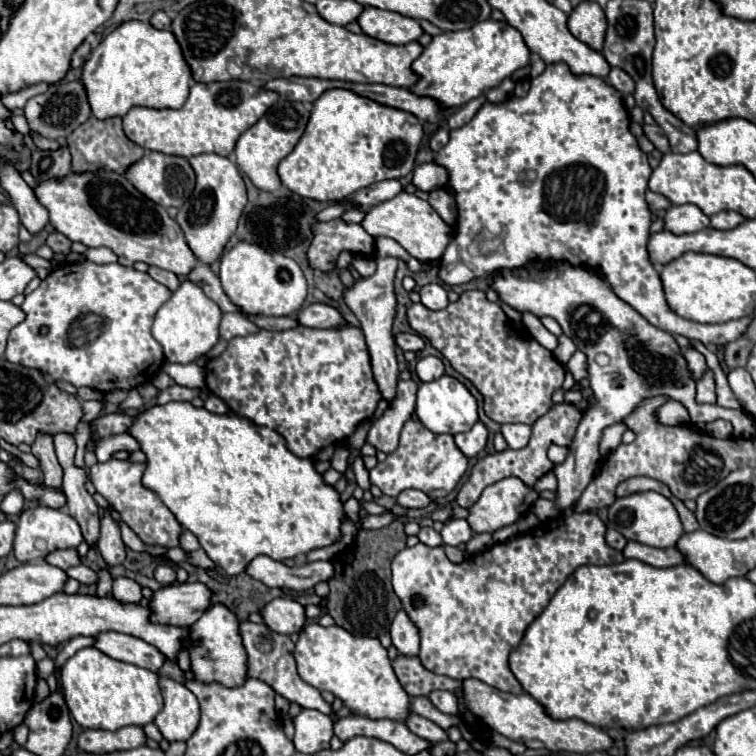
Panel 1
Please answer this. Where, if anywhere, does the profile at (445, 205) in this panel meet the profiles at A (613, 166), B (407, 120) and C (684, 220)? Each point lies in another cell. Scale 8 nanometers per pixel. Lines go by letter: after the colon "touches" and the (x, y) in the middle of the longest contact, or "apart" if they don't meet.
A: touches (455, 204)
B: apart
C: apart

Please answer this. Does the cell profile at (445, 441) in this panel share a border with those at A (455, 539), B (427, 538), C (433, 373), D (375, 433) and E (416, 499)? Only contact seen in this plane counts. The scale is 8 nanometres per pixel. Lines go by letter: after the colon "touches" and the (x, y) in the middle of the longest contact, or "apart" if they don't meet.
A: apart
B: apart
C: apart
D: touches (399, 436)
E: touches (418, 490)

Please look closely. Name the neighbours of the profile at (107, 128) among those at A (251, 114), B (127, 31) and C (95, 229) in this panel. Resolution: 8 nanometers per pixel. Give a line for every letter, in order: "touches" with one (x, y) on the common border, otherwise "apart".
A: touches (129, 138)
B: touches (104, 119)
C: touches (97, 170)

